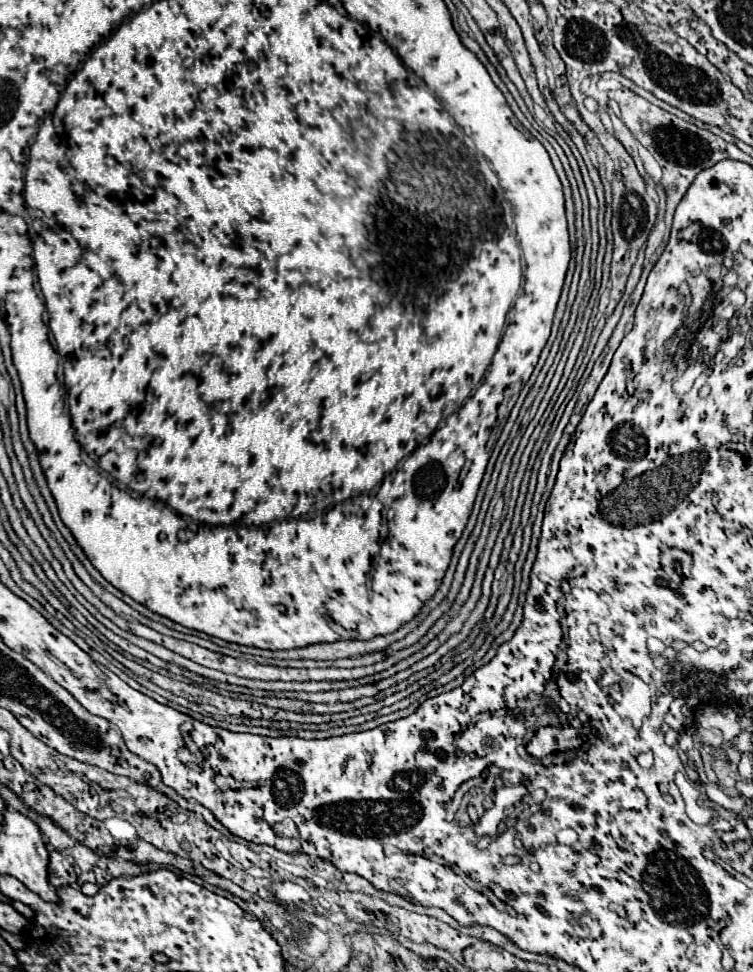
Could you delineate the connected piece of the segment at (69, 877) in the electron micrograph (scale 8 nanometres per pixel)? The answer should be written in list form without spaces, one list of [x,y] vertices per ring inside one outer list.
[[[51,851],[49,855],[49,867],[47,867],[47,879],[53,887],[63,887],[63,885],[73,885],[77,881],[77,875],[73,871],[73,865],[59,853]]]

